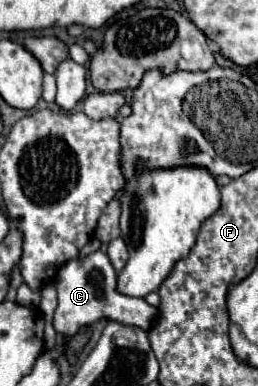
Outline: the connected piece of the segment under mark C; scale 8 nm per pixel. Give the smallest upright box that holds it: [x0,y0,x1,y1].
[53,251,157,341]

